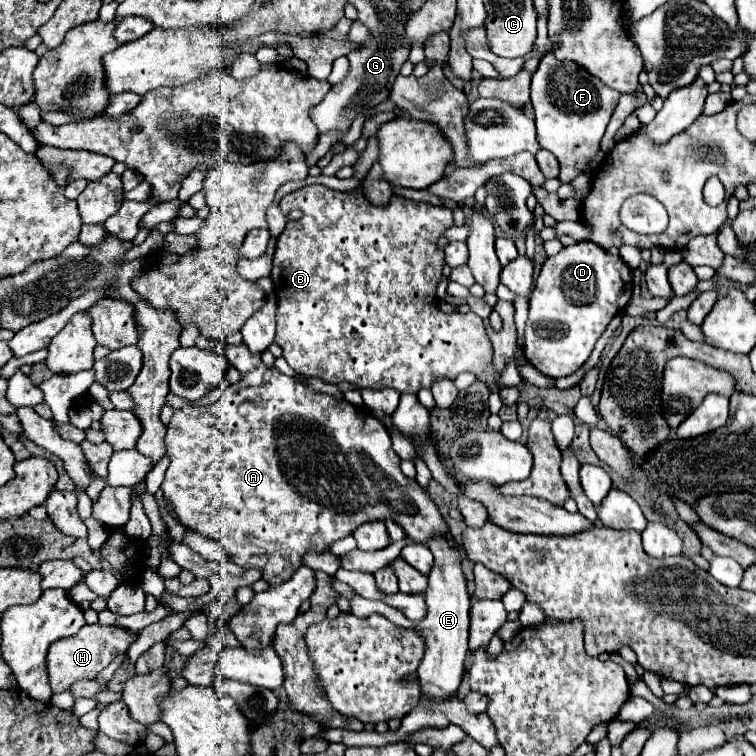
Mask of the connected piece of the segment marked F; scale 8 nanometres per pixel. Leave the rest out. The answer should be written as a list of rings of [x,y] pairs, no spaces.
[[[553,52],[543,56],[531,80],[531,106],[537,122],[537,140],[541,148],[559,160],[561,182],[571,182],[591,170],[591,158],[599,152],[599,142],[619,102],[619,92],[611,90],[599,78],[587,74],[573,62],[559,62]]]

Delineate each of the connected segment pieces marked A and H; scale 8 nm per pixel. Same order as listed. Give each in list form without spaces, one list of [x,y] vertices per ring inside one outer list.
[[[225,344],[223,352],[225,352],[229,364],[235,366],[241,372],[241,376],[243,376],[241,382],[227,386],[223,396],[215,404],[211,404],[211,406],[205,406],[205,408],[183,406],[181,410],[175,410],[173,416],[171,416],[171,422],[167,426],[167,434],[165,434],[165,446],[167,446],[167,452],[171,456],[171,464],[167,468],[167,474],[165,474],[165,480],[161,484],[161,490],[171,500],[173,508],[175,508],[175,514],[177,514],[179,522],[185,528],[189,528],[193,532],[199,532],[199,534],[219,542],[223,546],[223,552],[227,554],[229,560],[233,560],[235,564],[239,564],[245,570],[249,570],[249,568],[259,570],[263,574],[263,580],[269,586],[277,586],[277,584],[287,582],[287,578],[291,578],[295,574],[295,570],[303,564],[303,556],[307,552],[311,552],[311,550],[317,552],[317,554],[319,552],[327,552],[327,546],[331,546],[333,542],[353,534],[353,530],[359,528],[365,522],[391,518],[399,526],[403,526],[403,530],[405,530],[405,534],[409,538],[413,538],[417,542],[423,542],[423,544],[433,534],[443,534],[443,536],[451,538],[449,528],[447,528],[445,518],[441,516],[439,508],[429,498],[429,494],[423,488],[419,488],[419,484],[415,480],[409,480],[401,472],[401,468],[399,468],[401,458],[391,448],[389,432],[385,430],[385,426],[379,420],[375,420],[375,416],[367,408],[357,408],[357,406],[349,404],[349,402],[339,402],[331,394],[315,392],[313,388],[305,386],[303,382],[297,382],[295,378],[281,374],[277,368],[267,368],[261,362],[259,356],[255,356],[255,354],[251,354],[247,350],[247,346]]]
[[[85,624],[75,636],[69,636],[67,640],[59,640],[51,646],[47,656],[47,668],[49,668],[49,680],[55,694],[69,690],[75,682],[95,678],[103,668],[111,664],[113,658],[119,654],[125,654],[127,648],[137,640],[137,634],[119,628],[119,626],[101,626],[101,624]]]

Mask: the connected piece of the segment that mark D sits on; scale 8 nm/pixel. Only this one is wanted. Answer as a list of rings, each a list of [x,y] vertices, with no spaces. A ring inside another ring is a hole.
[[[577,242],[573,246],[565,246],[559,254],[545,260],[535,288],[529,298],[529,320],[525,326],[525,358],[539,372],[549,378],[563,378],[581,368],[581,364],[589,358],[595,342],[605,332],[607,324],[615,314],[619,314],[633,294],[633,276],[631,268],[619,256],[611,256],[601,246],[593,242]]]

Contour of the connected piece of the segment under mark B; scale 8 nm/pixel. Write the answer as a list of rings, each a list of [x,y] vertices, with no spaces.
[[[311,184],[303,186],[287,196],[281,198],[281,208],[301,208],[303,216],[299,220],[287,220],[285,230],[277,238],[277,248],[273,254],[273,268],[271,268],[271,280],[273,288],[277,294],[277,334],[275,342],[283,350],[283,358],[291,368],[295,368],[299,374],[311,376],[311,378],[321,378],[323,382],[339,384],[339,382],[349,382],[357,388],[371,388],[371,390],[383,390],[383,388],[395,388],[397,392],[411,392],[417,394],[421,388],[431,388],[435,380],[439,378],[449,378],[455,380],[461,372],[473,372],[481,374],[485,368],[491,366],[493,360],[493,346],[491,340],[485,332],[483,320],[475,316],[473,312],[469,314],[445,314],[439,310],[439,302],[435,296],[437,284],[441,282],[443,276],[443,250],[439,250],[437,240],[441,234],[453,226],[453,212],[443,208],[443,206],[433,206],[427,202],[415,202],[407,200],[403,196],[393,194],[389,204],[385,206],[373,206],[363,190],[347,190],[347,192],[337,192],[333,188],[321,186],[321,184]]]

